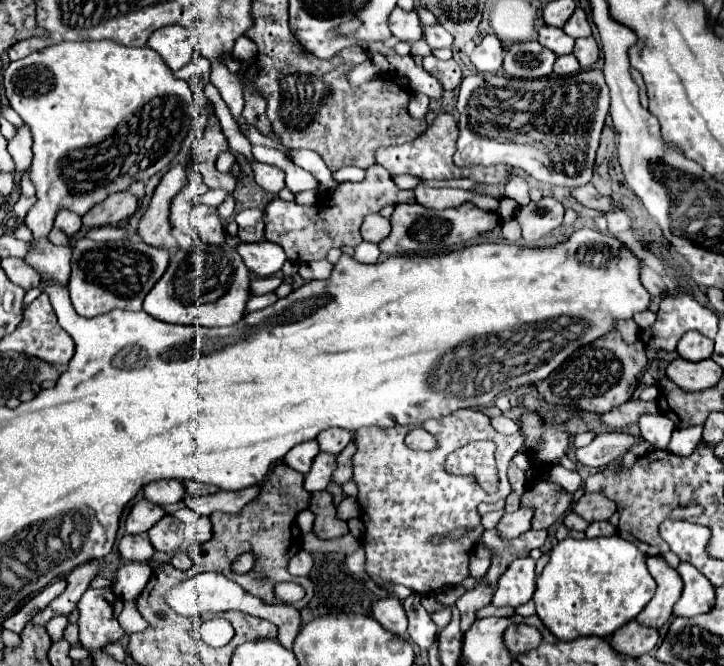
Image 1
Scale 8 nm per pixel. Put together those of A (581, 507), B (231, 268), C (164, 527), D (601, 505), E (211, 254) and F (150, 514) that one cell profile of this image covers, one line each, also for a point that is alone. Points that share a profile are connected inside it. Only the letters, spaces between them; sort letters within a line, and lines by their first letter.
A D
B E
C
F

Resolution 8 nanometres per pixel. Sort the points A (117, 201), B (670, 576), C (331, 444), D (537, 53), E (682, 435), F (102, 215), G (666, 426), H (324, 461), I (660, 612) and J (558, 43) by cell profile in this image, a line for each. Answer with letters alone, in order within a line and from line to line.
A F
B I
C
D
E
G
H
J

